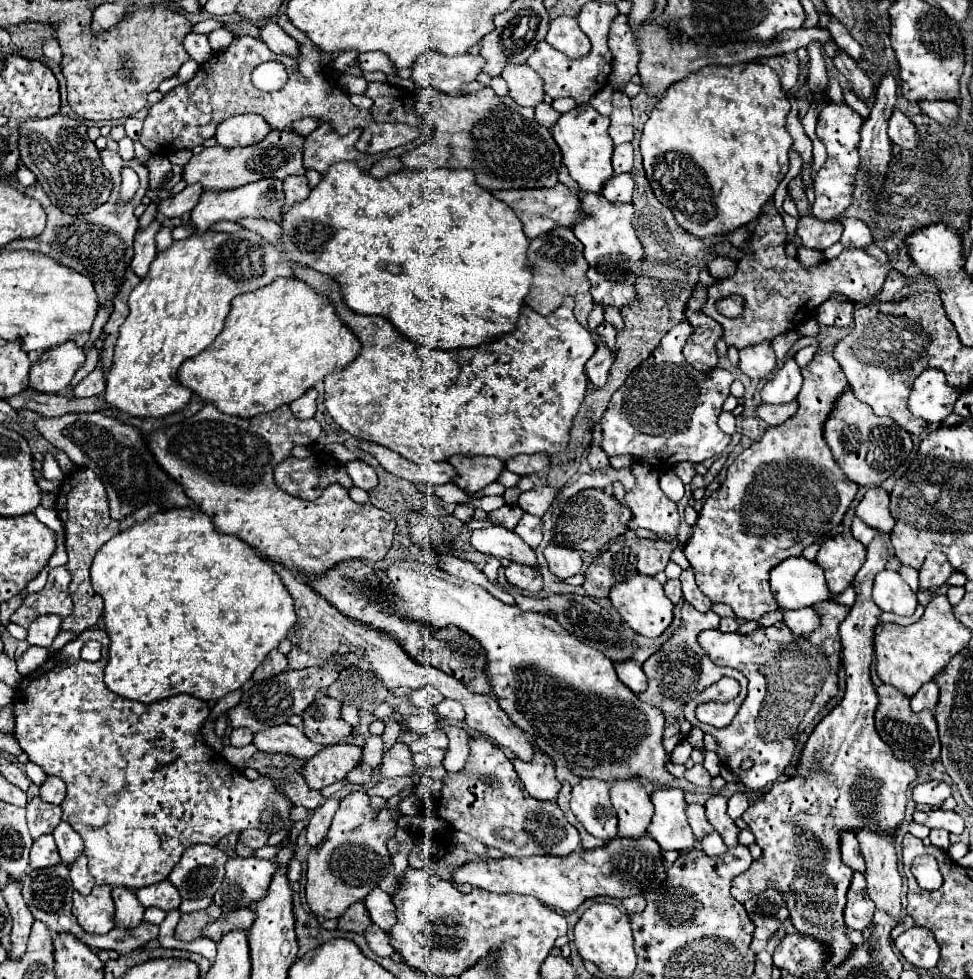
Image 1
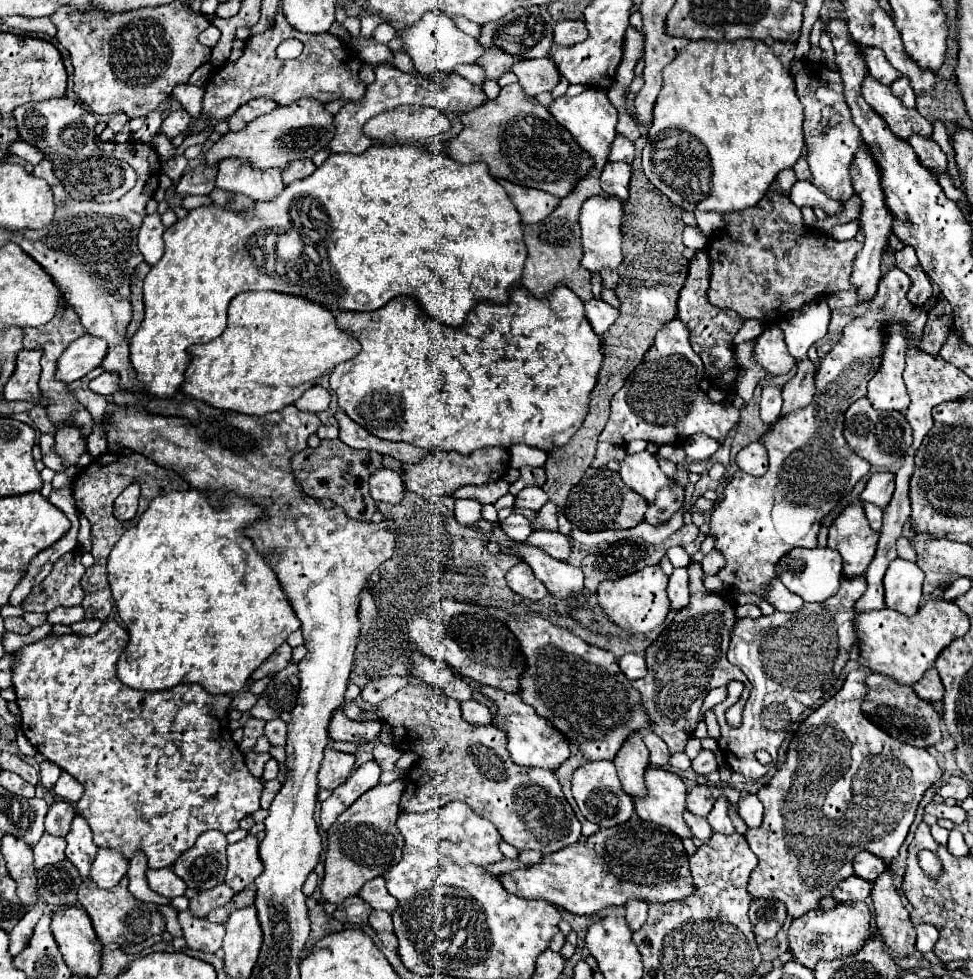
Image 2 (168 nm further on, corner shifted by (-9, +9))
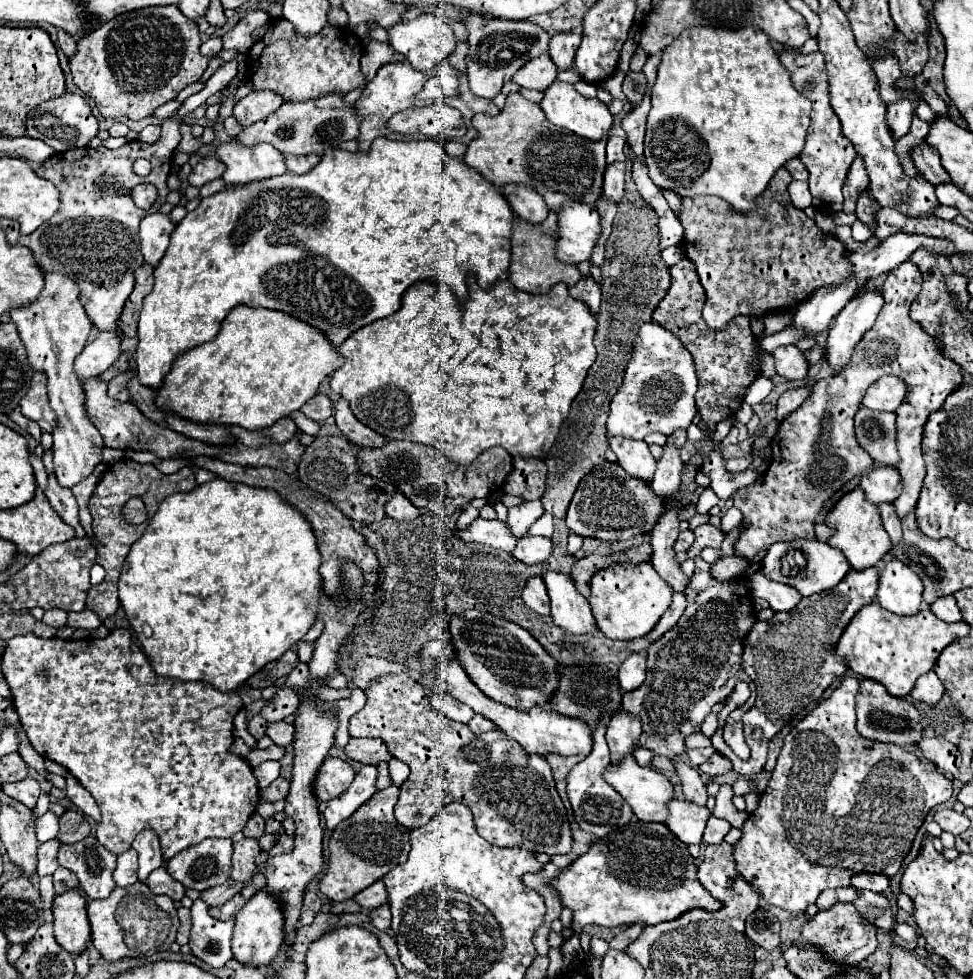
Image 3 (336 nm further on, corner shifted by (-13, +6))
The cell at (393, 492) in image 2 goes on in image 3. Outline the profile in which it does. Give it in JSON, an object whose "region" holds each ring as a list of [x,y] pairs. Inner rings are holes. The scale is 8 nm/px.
{"region":[[[396,493],[396,497],[392,497],[392,501],[390,501],[390,505],[386,505],[386,515],[396,521],[412,521],[420,513],[404,495]]]}

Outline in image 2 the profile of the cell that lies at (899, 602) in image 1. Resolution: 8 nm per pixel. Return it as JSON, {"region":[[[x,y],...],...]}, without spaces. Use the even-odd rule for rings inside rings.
{"region":[[[896,558],[884,576],[886,606],[912,616],[922,600],[922,580],[924,574],[914,562]]]}

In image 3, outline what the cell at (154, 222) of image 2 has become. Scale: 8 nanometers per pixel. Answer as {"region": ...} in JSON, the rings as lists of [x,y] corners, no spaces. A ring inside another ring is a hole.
{"region":[[[162,213],[146,215],[146,219],[140,223],[140,247],[148,265],[156,267],[160,263],[170,245],[170,235],[174,229],[176,223],[170,219],[170,215]]]}

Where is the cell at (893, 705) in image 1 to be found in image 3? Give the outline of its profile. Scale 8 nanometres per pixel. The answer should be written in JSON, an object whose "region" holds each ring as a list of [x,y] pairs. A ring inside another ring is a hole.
{"region":[[[864,679],[860,683],[860,691],[856,695],[856,715],[858,715],[856,729],[864,739],[882,741],[882,743],[896,743],[896,745],[918,743],[922,739],[920,713],[916,711],[916,707],[904,699],[892,697],[884,689],[884,685],[878,681]]]}

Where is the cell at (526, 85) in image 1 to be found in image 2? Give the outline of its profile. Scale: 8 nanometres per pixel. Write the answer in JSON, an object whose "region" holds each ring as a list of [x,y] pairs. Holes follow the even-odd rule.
{"region":[[[550,58],[520,60],[512,66],[512,72],[518,76],[518,82],[528,96],[536,96],[540,92],[552,92],[554,86],[560,82],[558,68]]]}

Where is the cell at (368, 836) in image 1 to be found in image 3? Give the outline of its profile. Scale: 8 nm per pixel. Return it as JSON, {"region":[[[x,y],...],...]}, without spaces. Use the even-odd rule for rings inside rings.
{"region":[[[390,785],[376,791],[354,817],[348,817],[338,825],[330,837],[330,859],[328,871],[318,883],[318,889],[332,901],[352,899],[360,889],[370,887],[382,879],[396,865],[404,863],[410,853],[410,829],[400,825],[394,817],[394,805],[398,801],[398,787]]]}

